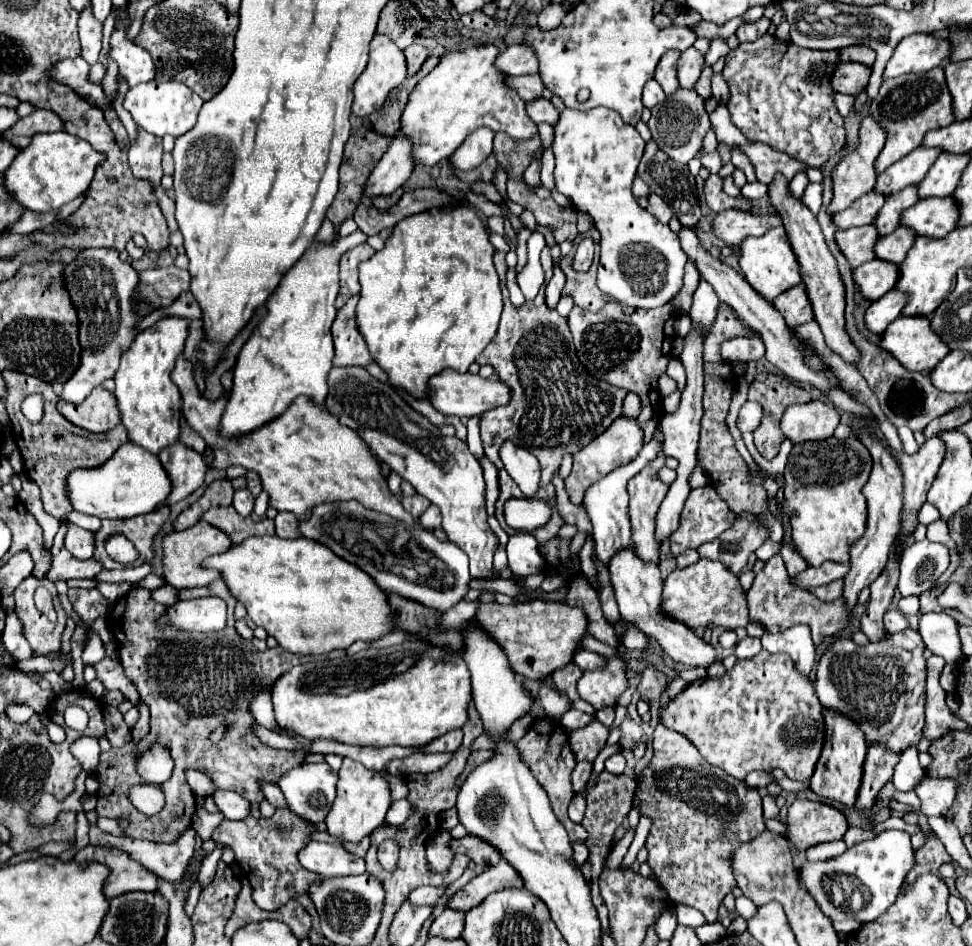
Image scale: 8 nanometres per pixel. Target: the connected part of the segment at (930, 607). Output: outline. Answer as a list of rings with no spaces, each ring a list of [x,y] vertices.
[[[940,585],[940,587],[928,591],[928,593],[924,593],[924,595],[920,597],[920,613],[928,613],[928,611],[944,611],[944,607],[940,607],[940,605],[938,605],[938,599],[936,599],[936,597],[944,591],[944,587],[946,587],[946,585]]]

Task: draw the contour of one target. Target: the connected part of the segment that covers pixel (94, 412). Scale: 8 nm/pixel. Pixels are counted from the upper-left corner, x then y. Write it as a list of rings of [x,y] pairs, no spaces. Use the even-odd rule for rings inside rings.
[[[96,387],[78,406],[60,400],[57,409],[68,421],[92,433],[104,433],[120,425],[116,397],[104,387]]]

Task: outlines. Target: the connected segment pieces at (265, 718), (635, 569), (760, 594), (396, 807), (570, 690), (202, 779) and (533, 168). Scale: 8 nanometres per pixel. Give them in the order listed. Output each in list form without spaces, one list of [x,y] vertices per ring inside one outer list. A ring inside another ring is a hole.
[[[262,687],[260,693],[254,695],[250,709],[252,709],[252,713],[254,713],[256,723],[264,725],[264,727],[270,729],[270,731],[280,733],[280,731],[276,729],[276,723],[274,723],[274,711],[272,711],[272,703],[270,703],[270,691],[266,691],[266,689]]]
[[[628,547],[616,553],[610,561],[610,583],[616,593],[616,601],[620,607],[620,615],[624,621],[634,623],[648,637],[656,639],[658,645],[670,655],[676,663],[686,667],[710,667],[716,661],[716,649],[700,639],[688,625],[664,615],[662,609],[662,575],[656,563],[646,563],[636,557],[636,553]]]
[[[780,555],[766,561],[764,569],[756,575],[750,591],[748,591],[748,607],[750,607],[750,623],[760,623],[766,631],[778,633],[792,625],[808,625],[812,631],[812,639],[820,645],[824,639],[834,639],[838,633],[846,629],[852,619],[850,609],[844,605],[842,599],[836,601],[820,601],[804,589],[796,589],[790,585],[788,573],[784,569],[784,561]]]
[[[408,799],[402,801],[394,801],[390,811],[386,813],[386,823],[388,825],[402,825],[410,815],[412,815],[412,803],[408,803]]]
[[[570,663],[570,665],[562,667],[560,671],[554,671],[554,673],[552,673],[552,681],[554,681],[556,687],[560,687],[562,691],[566,691],[572,701],[576,701],[576,697],[578,697],[576,683],[578,683],[578,679],[582,677],[582,673],[584,673],[584,671],[582,671],[580,667],[576,667],[576,665]]]
[[[188,769],[188,773],[186,773],[186,781],[190,783],[190,787],[192,787],[192,791],[196,793],[196,795],[210,795],[210,793],[214,793],[214,783],[212,783],[212,779],[208,777],[208,775],[204,775],[204,773],[200,773],[200,771],[194,771],[194,769]]]
[[[532,161],[528,165],[528,169],[524,171],[524,181],[528,185],[540,185],[540,163],[538,161]]]

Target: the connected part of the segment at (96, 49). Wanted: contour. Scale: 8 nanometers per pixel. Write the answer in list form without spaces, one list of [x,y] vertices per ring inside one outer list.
[[[92,7],[84,9],[80,13],[80,43],[82,43],[82,57],[88,65],[98,63],[98,55],[100,55],[100,41],[102,41],[102,23],[98,23],[92,17]]]

